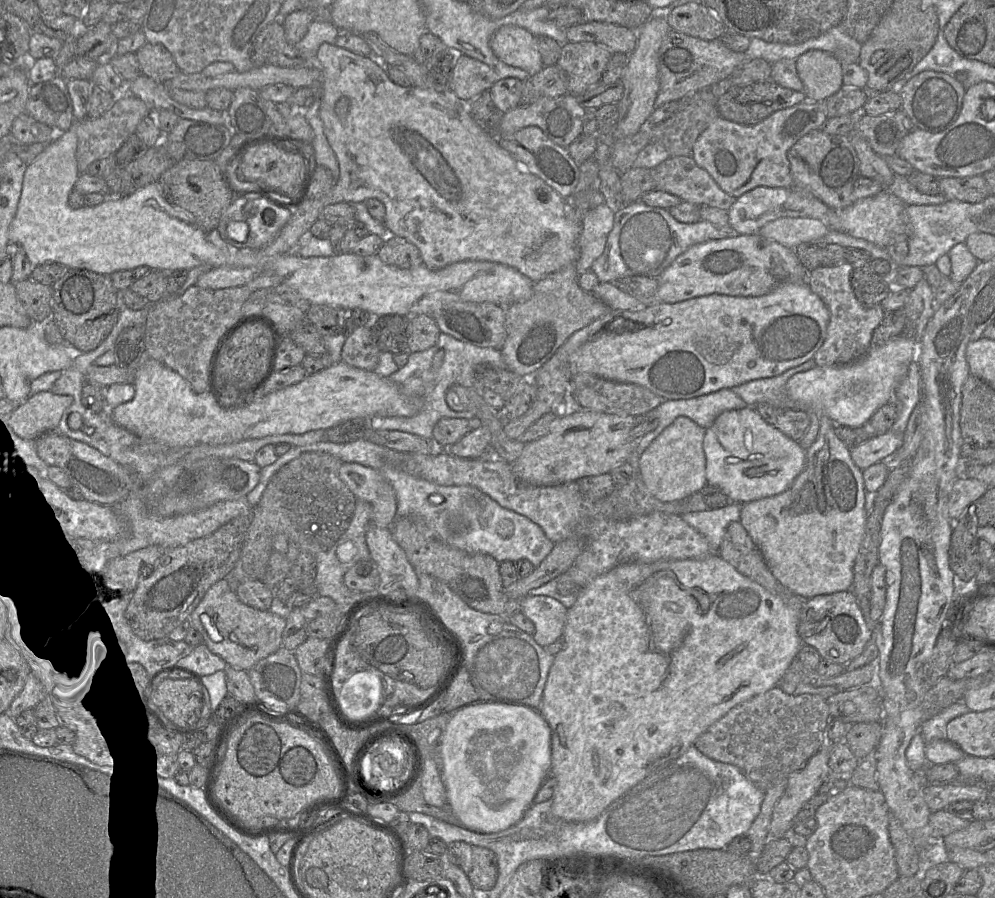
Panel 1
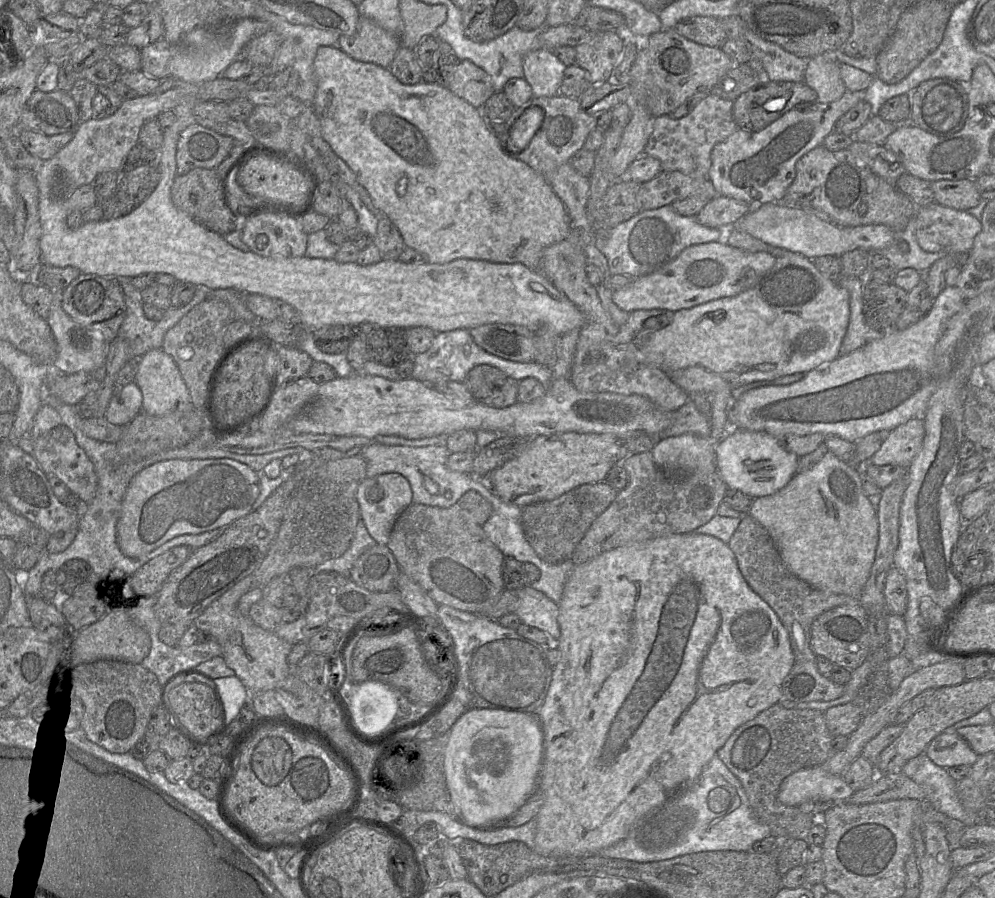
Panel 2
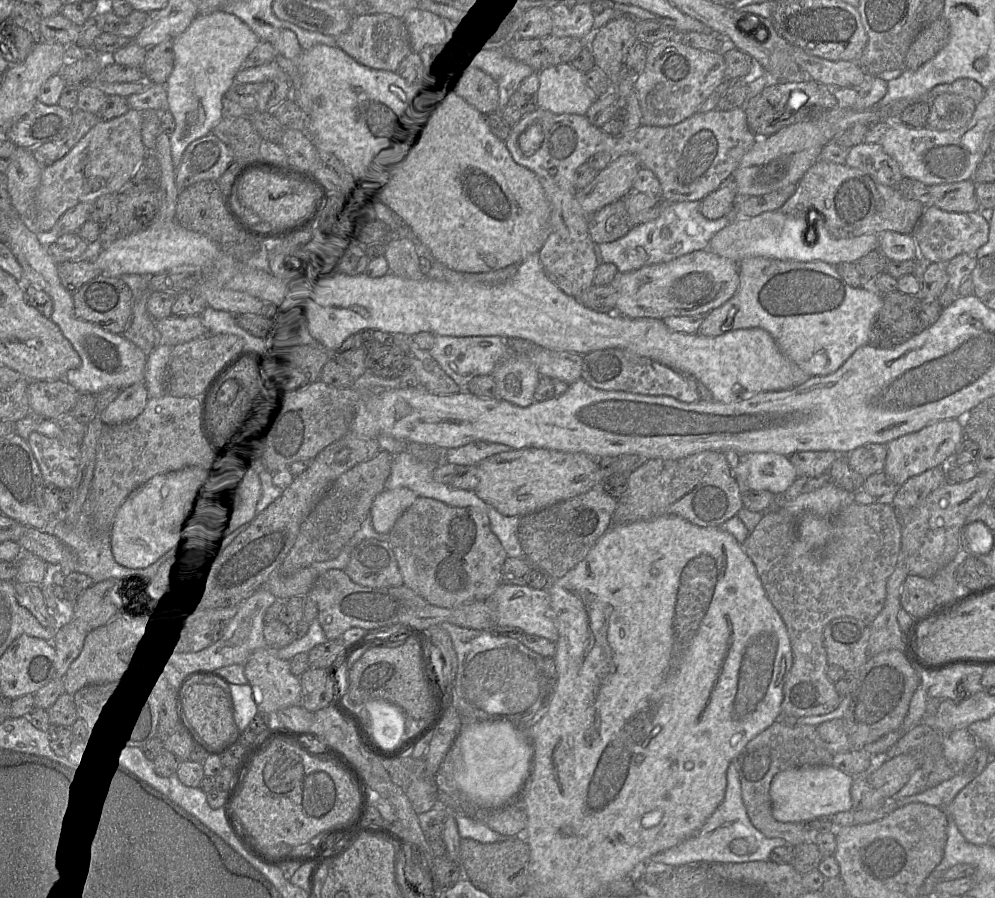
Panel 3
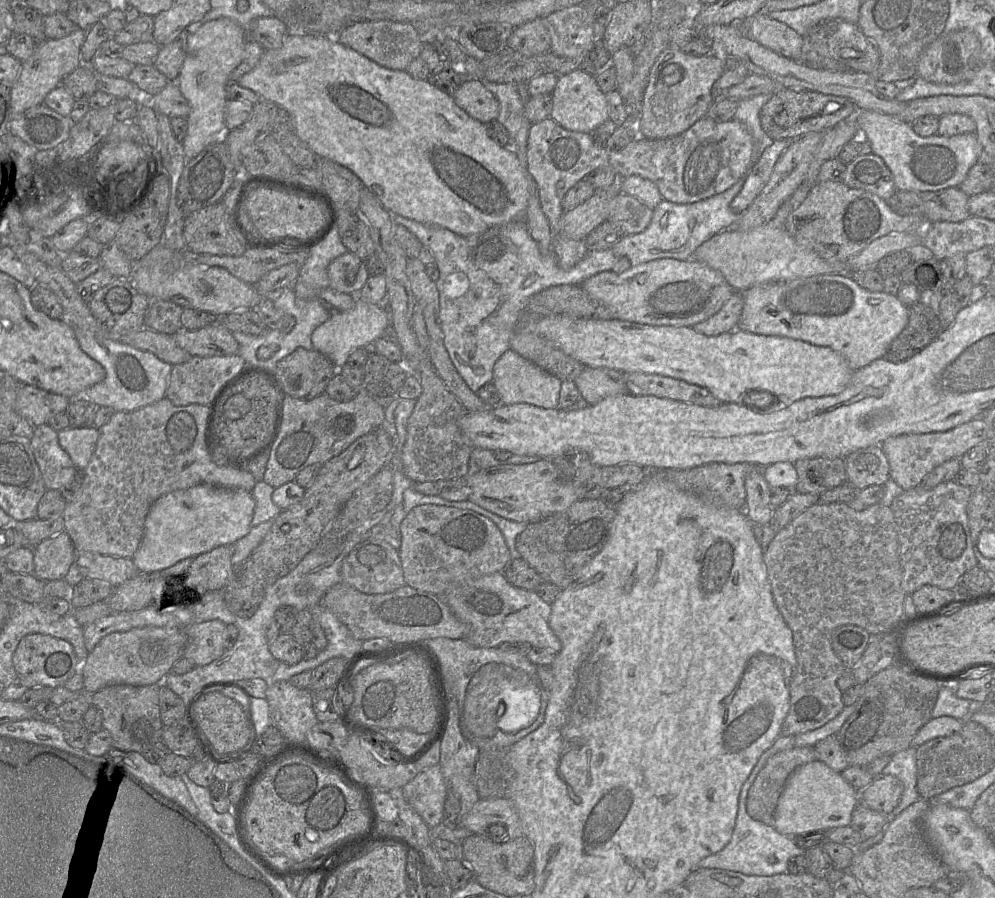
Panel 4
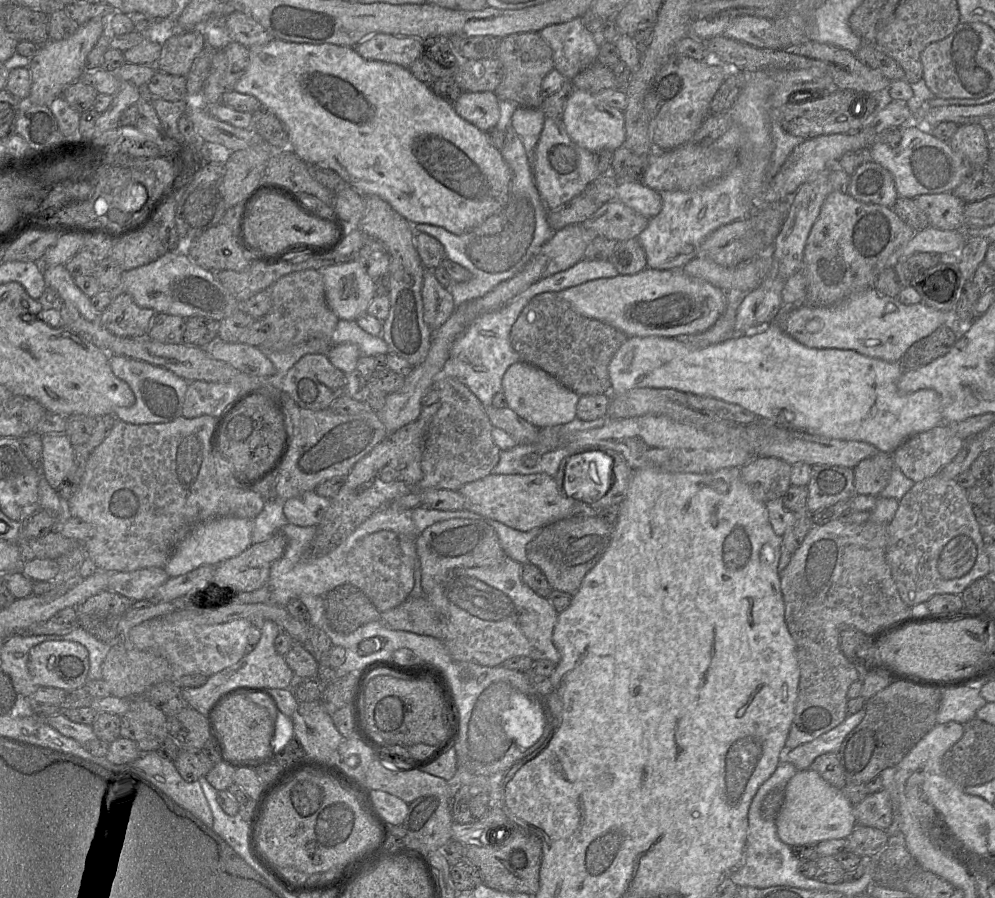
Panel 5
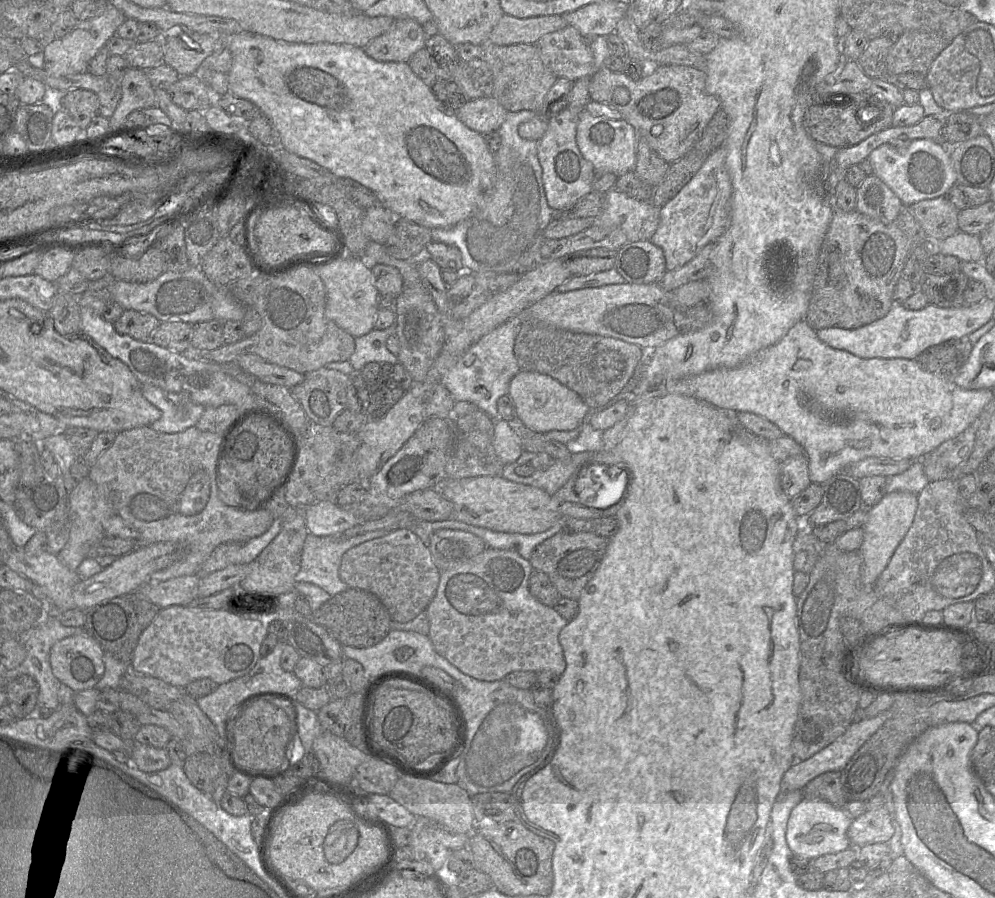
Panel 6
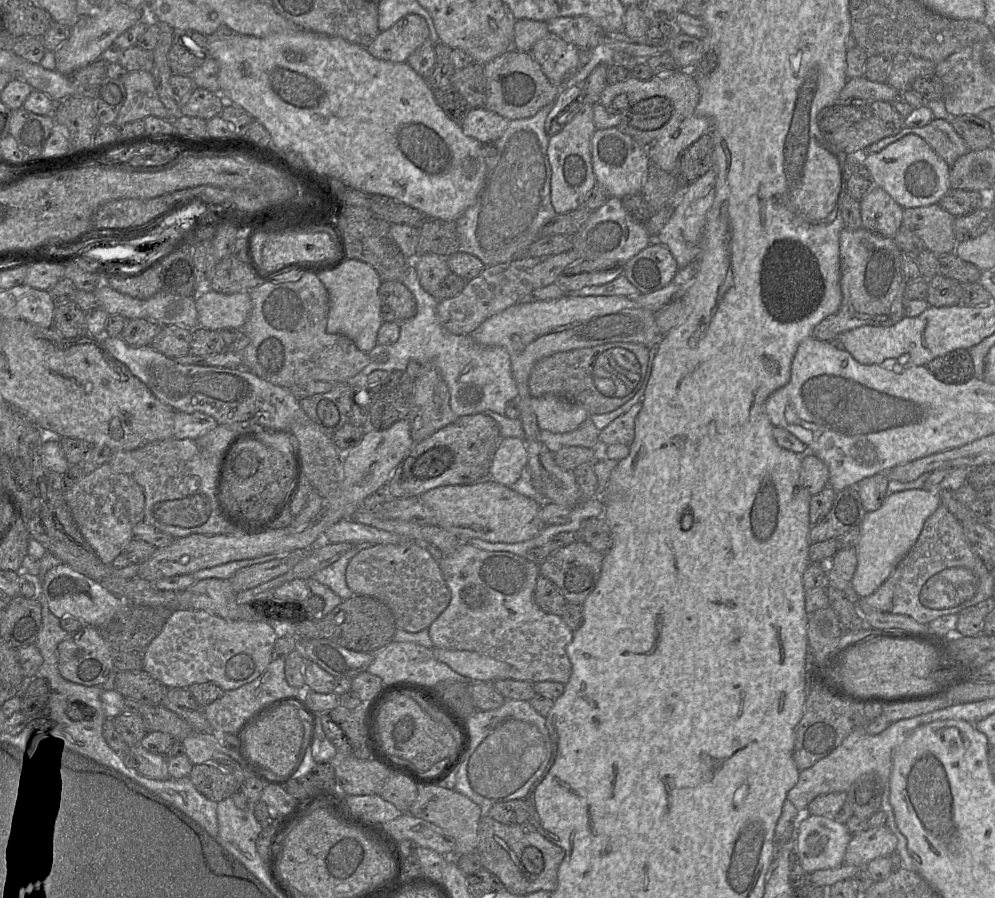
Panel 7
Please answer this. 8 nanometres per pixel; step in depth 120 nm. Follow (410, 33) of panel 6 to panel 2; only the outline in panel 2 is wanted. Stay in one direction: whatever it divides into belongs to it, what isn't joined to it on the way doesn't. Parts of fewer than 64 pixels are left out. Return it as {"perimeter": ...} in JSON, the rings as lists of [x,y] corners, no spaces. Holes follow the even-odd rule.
{"perimeter":[[[361,17],[353,35],[341,35],[338,46],[351,58],[389,68],[402,46],[398,35],[391,33],[371,19]]]}

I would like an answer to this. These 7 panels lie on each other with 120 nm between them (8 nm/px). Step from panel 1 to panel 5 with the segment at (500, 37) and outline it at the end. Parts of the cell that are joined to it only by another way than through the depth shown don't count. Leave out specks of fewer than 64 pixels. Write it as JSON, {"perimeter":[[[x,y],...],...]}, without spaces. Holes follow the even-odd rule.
{"perimeter":[[[574,88],[571,91],[561,120],[569,137],[579,146],[592,153],[604,149],[613,152],[621,147],[626,139],[623,112],[600,101],[596,94],[584,90]]]}

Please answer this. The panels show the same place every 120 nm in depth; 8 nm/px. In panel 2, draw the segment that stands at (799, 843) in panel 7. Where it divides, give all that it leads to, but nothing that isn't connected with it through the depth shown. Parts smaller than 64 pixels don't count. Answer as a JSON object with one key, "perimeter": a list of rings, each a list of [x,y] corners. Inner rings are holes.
{"perimeter":[[[817,765],[786,777],[780,785],[777,798],[786,806],[799,806],[805,802],[846,801],[853,793],[841,775],[831,774],[822,765]]]}

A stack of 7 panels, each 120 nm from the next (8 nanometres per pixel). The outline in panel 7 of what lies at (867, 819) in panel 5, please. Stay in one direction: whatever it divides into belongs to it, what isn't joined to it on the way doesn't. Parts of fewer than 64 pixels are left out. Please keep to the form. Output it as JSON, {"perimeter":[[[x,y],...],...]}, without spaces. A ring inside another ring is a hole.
{"perimeter":[[[886,825],[869,828],[851,836],[844,863],[864,868],[874,858],[890,856],[896,847],[897,838]]]}

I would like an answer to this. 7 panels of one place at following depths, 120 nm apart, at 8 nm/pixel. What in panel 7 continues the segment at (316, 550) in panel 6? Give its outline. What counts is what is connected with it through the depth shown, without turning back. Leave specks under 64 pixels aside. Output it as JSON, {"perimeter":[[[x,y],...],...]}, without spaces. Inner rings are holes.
{"perimeter":[[[357,545],[353,546],[352,549],[346,551],[332,564],[314,573],[312,578],[328,586],[342,600],[353,597],[354,593],[346,583],[346,569],[352,558],[362,549],[366,548],[358,548]]]}

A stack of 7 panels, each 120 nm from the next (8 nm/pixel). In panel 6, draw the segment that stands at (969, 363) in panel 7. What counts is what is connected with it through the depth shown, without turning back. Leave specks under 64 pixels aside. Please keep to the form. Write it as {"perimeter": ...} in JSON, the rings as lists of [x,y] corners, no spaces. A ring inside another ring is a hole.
{"perimeter":[[[968,336],[953,338],[929,346],[916,358],[920,367],[937,377],[953,381],[967,362],[972,350]]]}

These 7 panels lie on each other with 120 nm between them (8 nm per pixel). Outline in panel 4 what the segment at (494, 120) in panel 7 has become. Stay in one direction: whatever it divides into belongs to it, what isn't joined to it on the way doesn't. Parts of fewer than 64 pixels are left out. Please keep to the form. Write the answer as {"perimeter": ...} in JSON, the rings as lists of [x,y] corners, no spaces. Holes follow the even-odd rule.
{"perimeter":[[[480,79],[464,80],[453,94],[453,99],[458,107],[482,124],[498,116],[499,102]]]}

